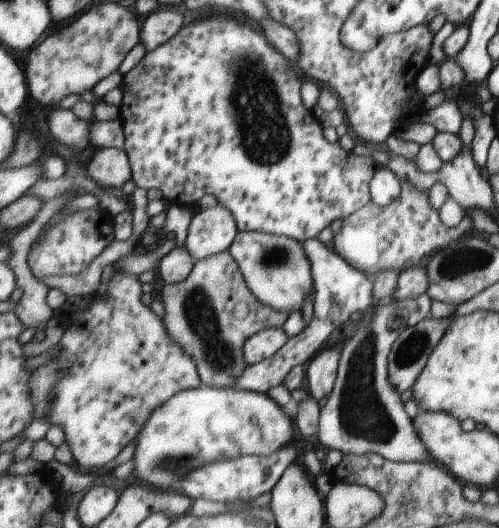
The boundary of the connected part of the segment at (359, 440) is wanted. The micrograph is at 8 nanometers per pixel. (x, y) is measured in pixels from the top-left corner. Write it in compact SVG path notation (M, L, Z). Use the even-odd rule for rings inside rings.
M426 294L402 302L388 301L376 307L368 326L360 325L344 345L338 361L337 375L324 407L319 409L316 437L328 450L344 454L374 453L392 462L434 462L415 435L413 424L404 412L397 392L389 385L387 358L406 321L419 323L429 316L431 300Z

